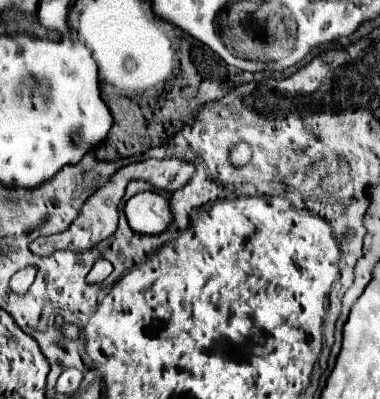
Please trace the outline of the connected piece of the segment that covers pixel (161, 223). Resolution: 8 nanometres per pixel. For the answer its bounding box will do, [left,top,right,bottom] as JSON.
[124,190,174,236]

